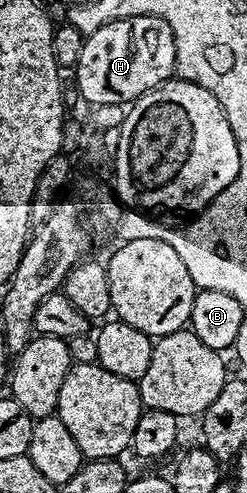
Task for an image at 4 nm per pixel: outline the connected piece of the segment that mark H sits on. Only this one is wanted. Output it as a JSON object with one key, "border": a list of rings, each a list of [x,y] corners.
{"border":[[[130,16],[110,20],[82,42],[83,49],[75,64],[75,84],[91,106],[130,105],[175,76],[177,46],[165,18]]]}

